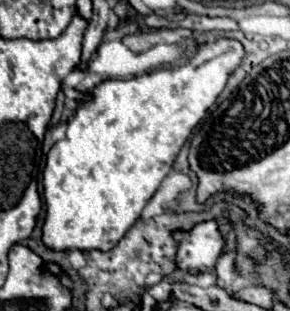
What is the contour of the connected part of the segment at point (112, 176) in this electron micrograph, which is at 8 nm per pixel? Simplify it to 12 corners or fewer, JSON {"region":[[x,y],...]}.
{"region":[[245,58],[103,80],[43,170],[53,250],[111,250]]}

